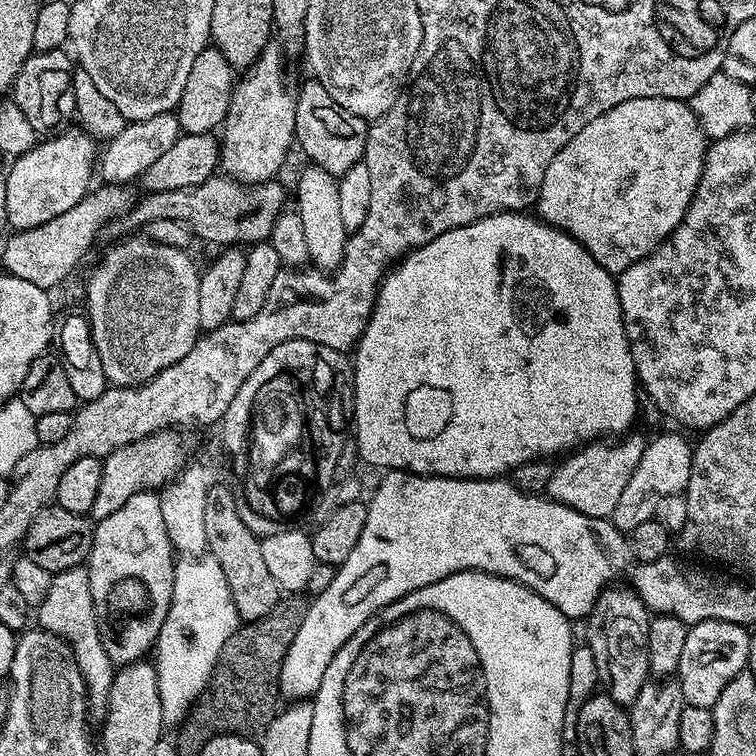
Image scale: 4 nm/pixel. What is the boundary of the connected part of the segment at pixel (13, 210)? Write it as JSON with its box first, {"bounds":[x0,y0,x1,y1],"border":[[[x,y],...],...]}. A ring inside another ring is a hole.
{"bounds":[6,130,98,232],"border":[[[64,130],[51,138],[41,139],[29,152],[11,161],[6,182],[9,229],[20,232],[41,226],[78,205],[93,187],[92,176],[94,180],[94,169],[98,164],[97,141],[83,130],[72,131]]]}

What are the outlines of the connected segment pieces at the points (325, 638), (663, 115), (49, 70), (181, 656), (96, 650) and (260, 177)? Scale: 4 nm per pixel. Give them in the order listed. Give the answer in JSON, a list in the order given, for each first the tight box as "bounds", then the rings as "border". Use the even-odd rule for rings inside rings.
[{"bounds":[280,470,634,701],"border":[[[388,470],[381,476],[384,477],[381,478],[380,485],[373,490],[372,497],[367,497],[366,500],[368,506],[366,526],[362,526],[362,535],[358,537],[358,546],[354,546],[354,550],[350,550],[350,558],[346,558],[346,562],[339,564],[334,574],[334,582],[330,582],[330,586],[326,586],[326,590],[322,590],[322,594],[311,597],[306,610],[306,618],[302,618],[302,626],[298,626],[298,634],[294,634],[294,642],[290,642],[290,650],[286,650],[286,658],[282,662],[282,674],[280,675],[280,694],[281,697],[287,698],[289,701],[307,701],[309,698],[315,697],[318,686],[322,682],[322,674],[326,674],[326,666],[330,666],[330,662],[334,662],[334,654],[338,654],[338,650],[342,650],[342,646],[346,646],[349,638],[375,612],[382,611],[385,606],[400,600],[406,594],[410,594],[422,586],[430,586],[450,574],[485,572],[491,576],[501,576],[507,580],[524,584],[542,598],[546,598],[546,602],[550,602],[558,610],[562,610],[562,614],[569,620],[574,621],[580,617],[587,618],[592,613],[594,602],[601,592],[613,582],[619,581],[616,579],[631,564],[634,564],[629,537],[616,529],[616,525],[612,523],[611,519],[599,520],[598,518],[590,518],[586,514],[578,514],[578,510],[574,510],[570,506],[562,506],[558,502],[548,499],[547,495],[522,491],[512,483],[511,479],[478,480],[470,476],[420,476],[416,472],[399,470]]]},{"bounds":[534,98,709,274],"border":[[[630,98],[630,102],[618,102],[618,106],[606,110],[606,114],[586,122],[586,126],[582,126],[582,130],[578,130],[578,134],[574,134],[574,138],[570,138],[570,142],[566,142],[566,146],[562,146],[558,154],[554,154],[554,162],[546,166],[546,178],[542,178],[542,190],[534,205],[535,211],[539,219],[545,220],[547,224],[553,224],[555,228],[560,228],[566,234],[574,237],[606,271],[613,274],[622,273],[642,258],[650,255],[683,222],[686,210],[698,190],[698,182],[702,178],[709,143],[698,118],[692,113],[691,103],[682,100],[663,100],[662,98]]]},{"bounds":[10,48,76,134],"border":[[[58,48],[49,52],[33,51],[26,58],[22,70],[18,70],[10,96],[16,101],[18,110],[26,114],[26,122],[30,122],[30,126],[34,126],[38,134],[52,134],[57,130],[67,129],[71,125],[68,123],[73,123],[76,114],[73,71],[73,57]]]},{"bounds":[154,554,241,725],"border":[[[211,554],[181,559],[174,574],[170,610],[166,622],[162,622],[154,649],[158,698],[162,700],[165,725],[179,725],[179,720],[187,717],[192,704],[208,687],[222,646],[226,646],[241,623],[234,598],[230,598],[226,574],[222,574],[222,566],[218,566],[216,559]]]},{"bounds":[34,566,114,718],"border":[[[81,566],[55,573],[50,582],[50,591],[34,610],[34,620],[44,631],[54,633],[70,646],[70,650],[74,654],[74,662],[78,662],[78,670],[82,670],[84,685],[88,687],[88,711],[93,717],[103,718],[108,709],[114,665],[110,654],[106,654],[106,646],[102,646],[102,634],[98,634],[98,618],[94,614],[94,598],[90,596],[90,578],[87,567]]]},{"bounds":[218,42,296,184],"border":[[[270,42],[232,89],[230,110],[226,110],[222,125],[224,137],[221,135],[218,140],[219,163],[227,175],[244,184],[262,184],[279,177],[280,167],[288,160],[288,151],[294,148],[296,98],[293,89],[288,89],[284,56],[285,49]]]}]

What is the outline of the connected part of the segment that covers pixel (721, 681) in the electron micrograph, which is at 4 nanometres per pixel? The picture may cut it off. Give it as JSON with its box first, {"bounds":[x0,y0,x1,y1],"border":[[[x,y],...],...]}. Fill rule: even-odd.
{"bounds":[676,620,750,708],"border":[[[707,620],[698,622],[689,627],[686,634],[686,642],[682,649],[682,662],[678,662],[676,676],[684,702],[687,706],[702,706],[703,708],[712,708],[718,702],[718,697],[722,695],[722,690],[739,672],[745,671],[748,666],[748,638],[750,632],[743,624],[734,622],[722,622],[721,620]]]}

